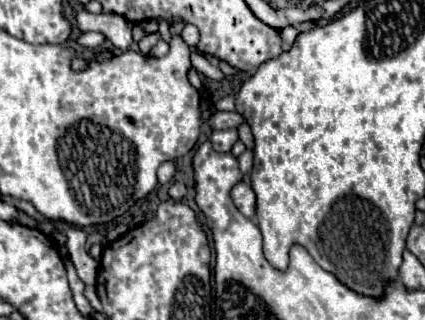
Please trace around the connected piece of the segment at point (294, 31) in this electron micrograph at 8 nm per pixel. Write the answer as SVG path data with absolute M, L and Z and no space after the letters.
M307 22L307 24L301 24L301 26L287 26L287 28L283 28L283 30L281 30L281 36L283 36L283 50L289 50L289 48L291 48L291 44L295 42L295 38L297 38L299 32L305 32L305 30L313 28L313 26L315 26L313 22Z

